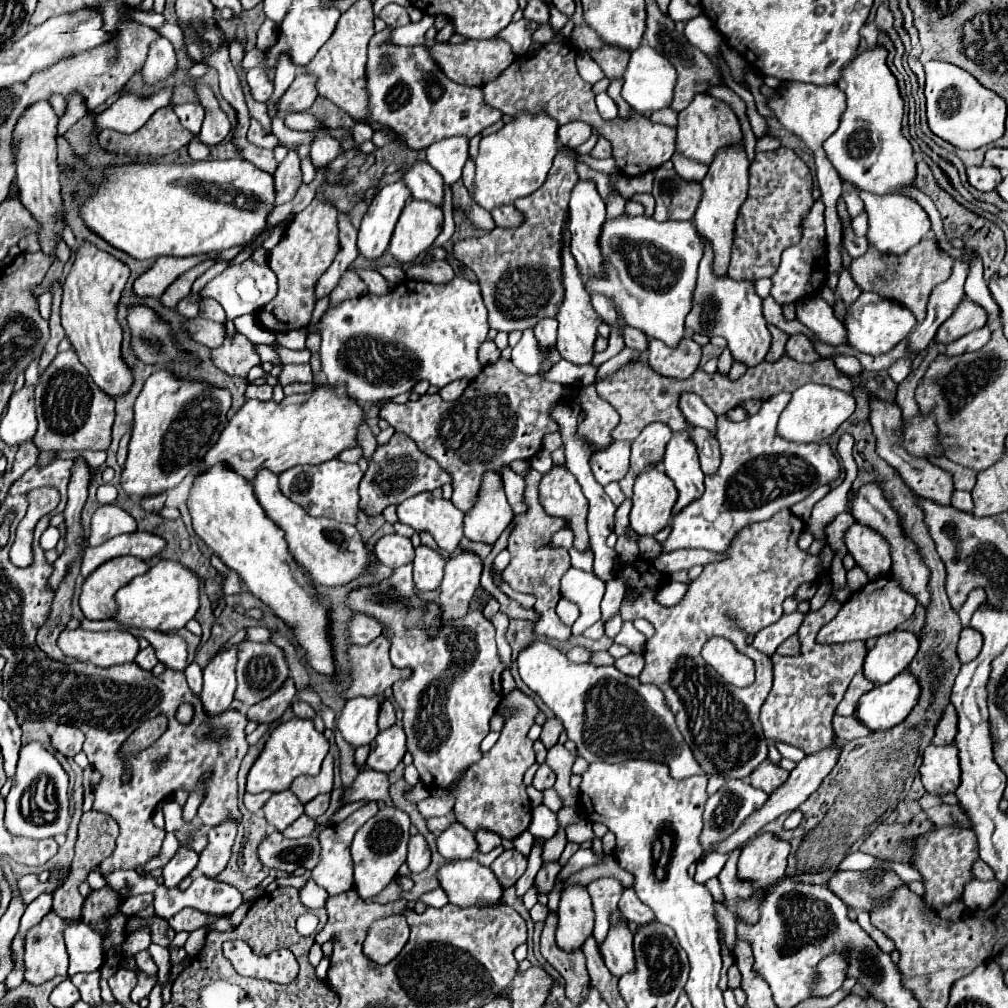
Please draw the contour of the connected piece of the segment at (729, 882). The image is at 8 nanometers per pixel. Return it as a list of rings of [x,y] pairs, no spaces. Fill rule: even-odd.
[[[733,850],[727,858],[727,864],[723,866],[721,874],[717,876],[725,894],[725,906],[729,910],[737,910],[737,902],[741,898],[749,898],[749,894],[753,894],[753,886],[749,886],[749,882],[741,882],[741,878],[737,878],[737,858],[739,858],[741,850]]]

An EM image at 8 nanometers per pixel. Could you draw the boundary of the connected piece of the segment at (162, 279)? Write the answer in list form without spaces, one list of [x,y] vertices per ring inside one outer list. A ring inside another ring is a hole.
[[[189,256],[189,258],[157,258],[157,262],[153,264],[151,270],[147,270],[145,274],[141,274],[135,280],[135,294],[137,296],[161,296],[167,286],[181,276],[183,272],[187,272],[189,268],[193,268],[197,262],[201,262],[205,256]]]

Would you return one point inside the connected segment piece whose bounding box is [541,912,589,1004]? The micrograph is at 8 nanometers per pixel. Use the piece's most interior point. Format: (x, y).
(571, 966)

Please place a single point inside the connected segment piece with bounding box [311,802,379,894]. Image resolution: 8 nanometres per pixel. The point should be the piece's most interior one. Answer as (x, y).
(334, 873)

